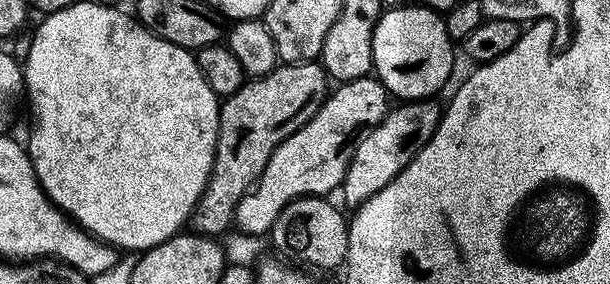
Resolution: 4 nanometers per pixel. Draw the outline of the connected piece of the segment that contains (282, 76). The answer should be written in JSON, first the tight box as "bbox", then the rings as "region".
{"bbox":[191,60,330,239],"region":[[[316,60],[281,63],[267,75],[246,80],[239,91],[228,94],[220,102],[221,118],[213,170],[191,218],[192,228],[200,236],[217,239],[220,233],[231,229],[239,199],[243,199],[243,195],[261,178],[275,147],[279,147],[283,139],[295,135],[299,127],[317,114],[330,89],[330,78]]]}

